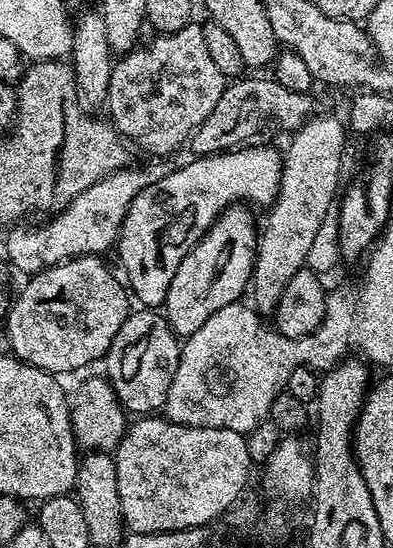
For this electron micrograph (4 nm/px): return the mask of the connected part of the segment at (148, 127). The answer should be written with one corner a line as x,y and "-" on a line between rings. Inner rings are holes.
198,22
172,35
160,34
148,47
142,47
112,66
105,107
111,110
110,122
124,140
135,142
151,157
167,157
182,143
184,146
209,113
217,109
229,80
213,62

